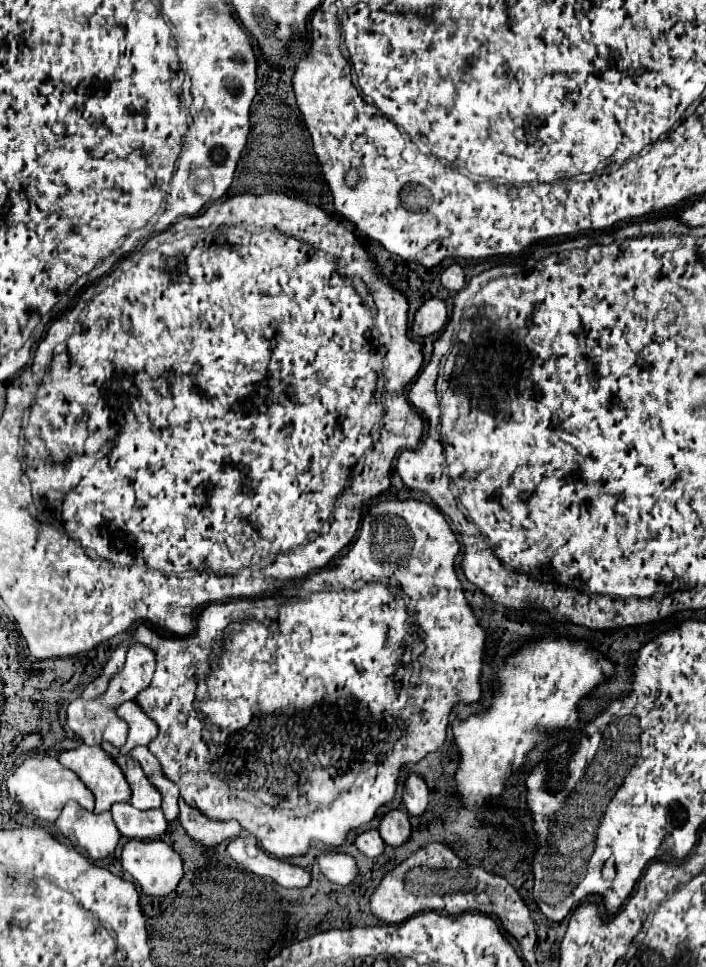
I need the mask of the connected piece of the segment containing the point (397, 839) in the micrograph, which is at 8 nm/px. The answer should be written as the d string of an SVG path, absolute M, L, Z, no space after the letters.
M392 810L388 812L382 822L380 822L380 836L382 840L392 846L392 848L398 848L398 846L404 846L408 840L410 840L410 832L412 832L412 824L410 824L410 818L408 814L400 812L400 810Z

